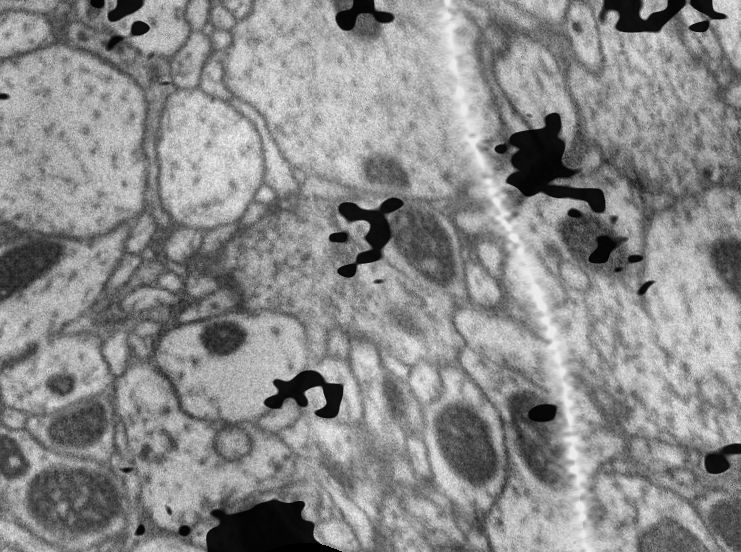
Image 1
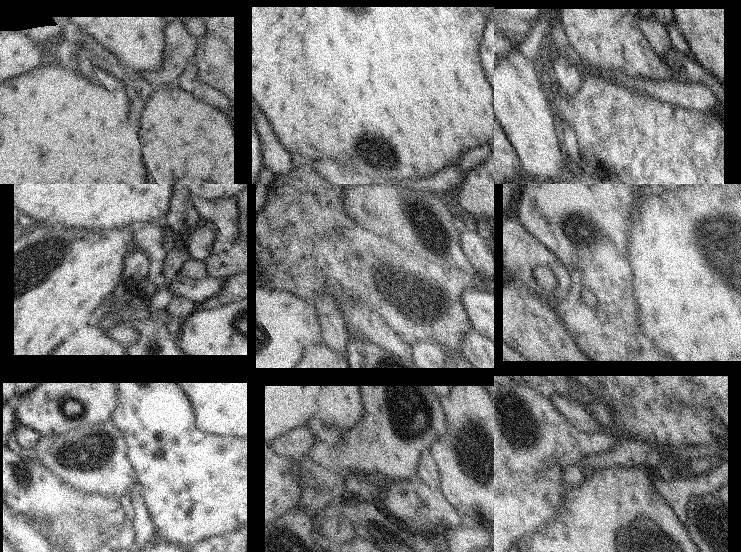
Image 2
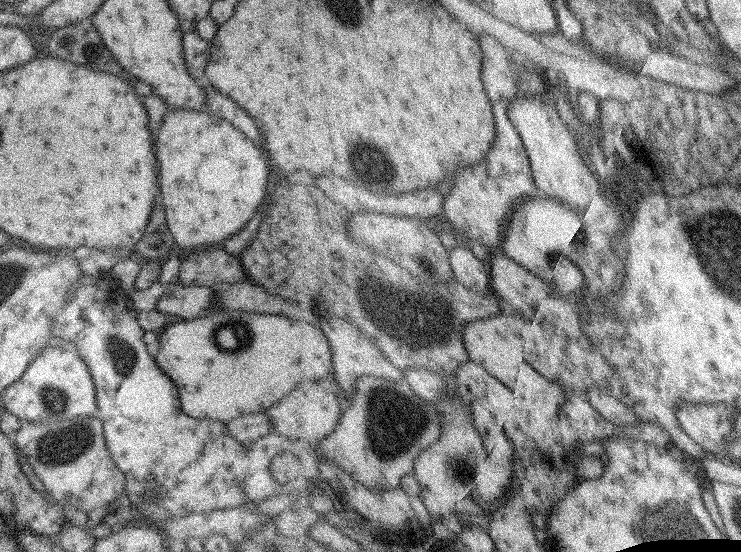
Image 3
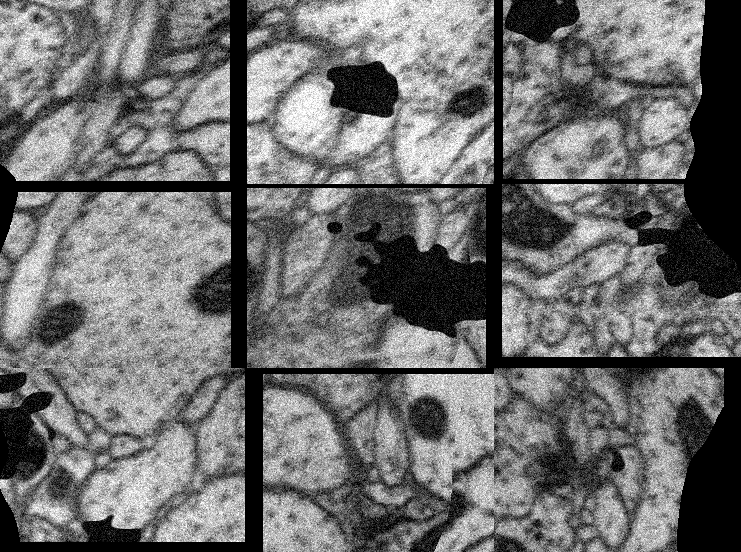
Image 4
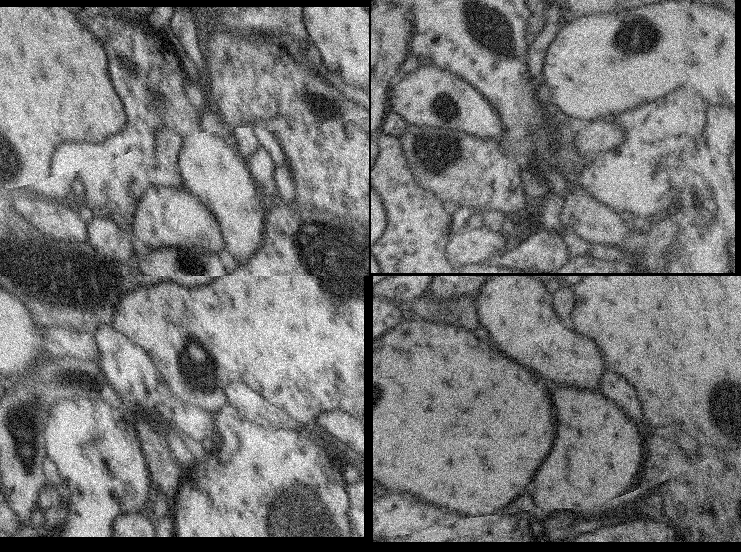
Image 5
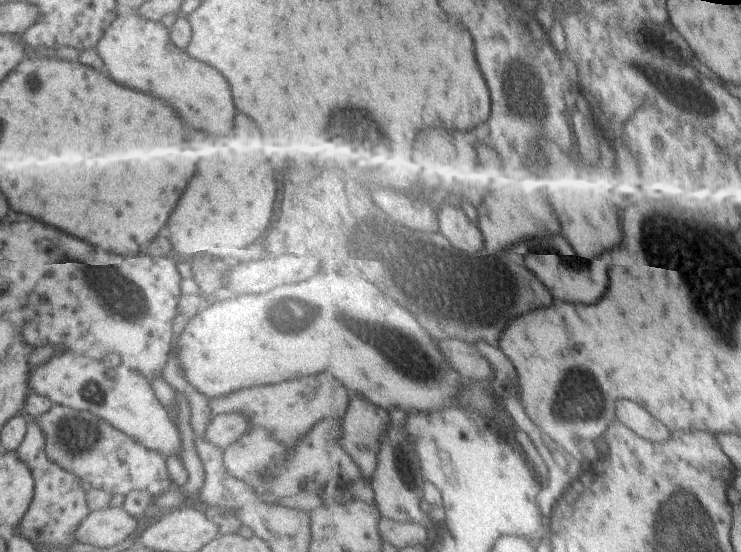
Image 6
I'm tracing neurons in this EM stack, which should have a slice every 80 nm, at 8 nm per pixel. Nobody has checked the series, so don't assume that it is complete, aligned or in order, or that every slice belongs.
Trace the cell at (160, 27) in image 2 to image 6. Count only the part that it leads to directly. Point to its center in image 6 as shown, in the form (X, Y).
(136, 53)

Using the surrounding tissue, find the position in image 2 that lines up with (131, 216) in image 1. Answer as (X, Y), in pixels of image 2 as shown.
(150, 205)

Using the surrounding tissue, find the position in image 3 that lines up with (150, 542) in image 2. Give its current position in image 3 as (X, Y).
(131, 529)

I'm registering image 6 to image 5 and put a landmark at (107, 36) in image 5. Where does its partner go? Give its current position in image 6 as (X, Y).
(473, 26)

